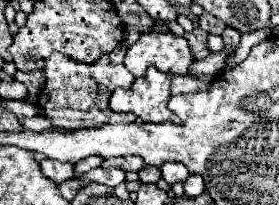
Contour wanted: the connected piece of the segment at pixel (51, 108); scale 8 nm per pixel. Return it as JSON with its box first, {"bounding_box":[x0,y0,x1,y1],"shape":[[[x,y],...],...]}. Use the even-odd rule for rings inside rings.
{"bounding_box":[38,52,136,130],"shape":[[[56,52],[48,58],[44,72],[46,72],[46,86],[38,96],[38,104],[44,106],[44,114],[54,122],[56,128],[78,130],[78,128],[96,128],[102,124],[130,124],[132,118],[136,118],[136,116],[128,116],[128,114],[118,114],[114,110],[110,110],[110,106],[108,106],[108,100],[118,86],[134,82],[134,76],[126,70],[124,64],[110,64],[108,56],[100,56],[100,60],[96,60],[94,64],[82,64],[82,62],[74,62],[72,58]]]}

